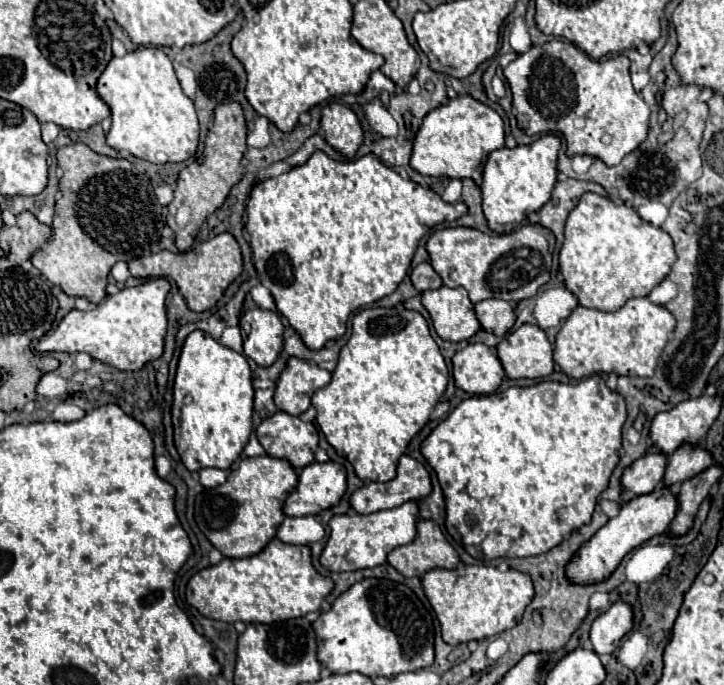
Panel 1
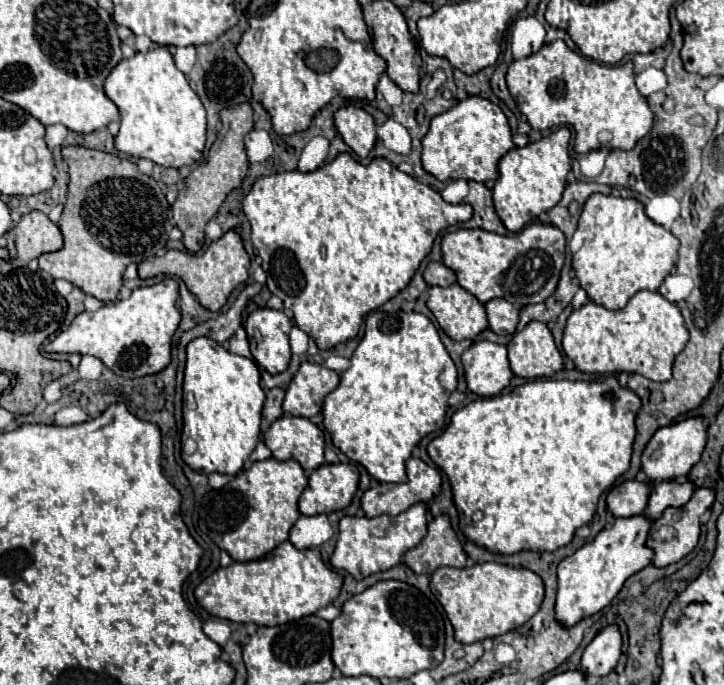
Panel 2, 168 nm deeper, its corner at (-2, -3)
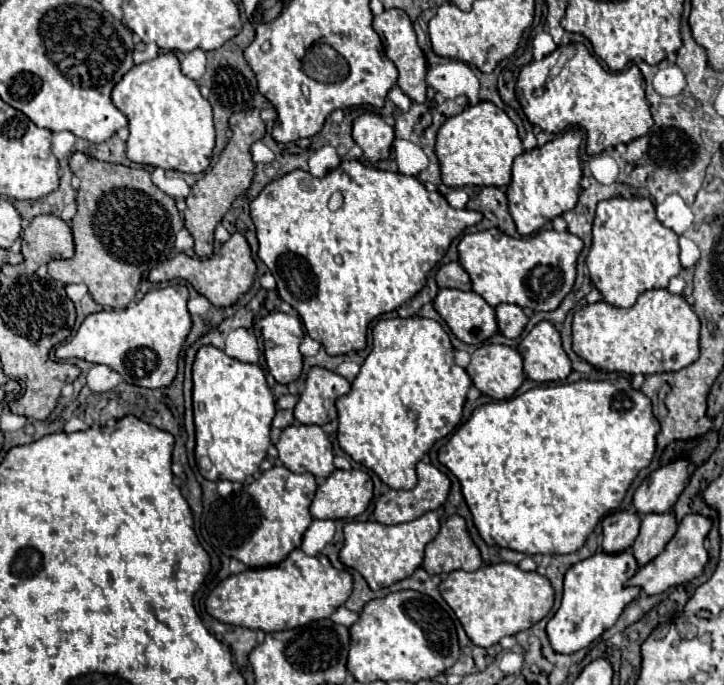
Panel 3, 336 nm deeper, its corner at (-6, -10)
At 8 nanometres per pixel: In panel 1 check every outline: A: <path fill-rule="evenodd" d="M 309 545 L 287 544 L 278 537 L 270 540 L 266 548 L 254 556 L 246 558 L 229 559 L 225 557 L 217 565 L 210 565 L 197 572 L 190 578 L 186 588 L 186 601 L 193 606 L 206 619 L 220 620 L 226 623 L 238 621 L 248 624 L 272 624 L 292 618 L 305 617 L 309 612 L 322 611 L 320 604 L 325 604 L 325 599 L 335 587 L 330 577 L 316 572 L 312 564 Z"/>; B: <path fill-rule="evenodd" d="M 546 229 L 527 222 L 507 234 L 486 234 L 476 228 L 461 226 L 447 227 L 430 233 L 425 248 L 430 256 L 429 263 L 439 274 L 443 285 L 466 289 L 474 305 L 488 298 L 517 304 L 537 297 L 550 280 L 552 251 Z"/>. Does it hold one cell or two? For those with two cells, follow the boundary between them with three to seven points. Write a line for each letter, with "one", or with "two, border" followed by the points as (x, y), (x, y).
A: one
B: one

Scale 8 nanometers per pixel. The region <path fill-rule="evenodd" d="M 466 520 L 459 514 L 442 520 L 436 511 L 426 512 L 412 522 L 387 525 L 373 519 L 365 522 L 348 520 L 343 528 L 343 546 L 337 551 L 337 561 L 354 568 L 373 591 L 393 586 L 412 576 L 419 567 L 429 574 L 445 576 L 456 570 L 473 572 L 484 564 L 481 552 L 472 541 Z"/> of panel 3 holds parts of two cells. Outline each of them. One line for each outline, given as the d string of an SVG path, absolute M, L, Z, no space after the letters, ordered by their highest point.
M436 511L426 512L412 522L387 525L373 519L365 522L348 520L343 528L343 546L337 551L337 561L348 568L354 568L368 582L373 591L393 586L412 576L424 561L425 549L438 535L442 518Z
M459 514L442 520L438 535L426 546L421 568L429 574L445 576L456 570L473 572L482 567L480 549L472 541L466 525Z

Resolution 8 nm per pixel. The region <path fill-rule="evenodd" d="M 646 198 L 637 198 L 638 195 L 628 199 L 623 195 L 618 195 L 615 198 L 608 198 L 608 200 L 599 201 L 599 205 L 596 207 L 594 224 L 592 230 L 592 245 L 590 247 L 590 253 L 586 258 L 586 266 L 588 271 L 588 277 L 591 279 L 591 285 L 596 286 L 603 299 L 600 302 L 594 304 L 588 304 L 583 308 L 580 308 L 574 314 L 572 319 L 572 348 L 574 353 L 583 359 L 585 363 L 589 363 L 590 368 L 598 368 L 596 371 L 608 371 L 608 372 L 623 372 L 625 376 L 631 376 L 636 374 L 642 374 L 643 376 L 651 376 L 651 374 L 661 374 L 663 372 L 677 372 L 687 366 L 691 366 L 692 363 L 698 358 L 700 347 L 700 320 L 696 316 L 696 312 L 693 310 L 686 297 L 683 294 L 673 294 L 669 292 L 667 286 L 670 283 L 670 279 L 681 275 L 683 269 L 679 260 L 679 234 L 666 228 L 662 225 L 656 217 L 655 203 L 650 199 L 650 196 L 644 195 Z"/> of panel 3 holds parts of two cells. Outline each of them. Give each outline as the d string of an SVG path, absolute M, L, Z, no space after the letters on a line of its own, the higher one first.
M623 195L599 201L592 230L592 245L586 258L588 277L603 300L619 308L630 308L643 292L667 288L670 279L681 275L679 234L666 228L656 217L650 196L628 199Z
M655 288L643 292L630 308L619 308L608 304L603 299L594 304L580 308L572 319L572 348L574 353L589 363L596 371L623 372L625 376L642 374L661 374L663 372L677 372L698 358L700 347L700 320L696 316L683 294L673 294L667 288Z

